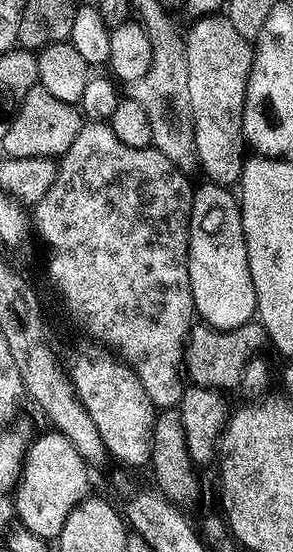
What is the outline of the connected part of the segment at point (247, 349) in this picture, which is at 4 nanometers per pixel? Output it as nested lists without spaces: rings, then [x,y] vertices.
[[[258,321],[246,323],[232,331],[216,331],[214,327],[208,327],[206,325],[192,326],[191,333],[187,337],[187,346],[185,348],[186,378],[196,387],[214,387],[216,389],[224,389],[223,387],[234,388],[241,377],[243,366],[250,359],[256,358],[262,352],[259,350],[263,346],[266,348],[268,343],[267,330]]]

